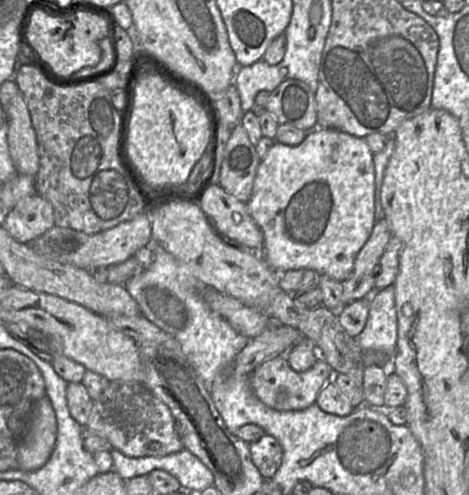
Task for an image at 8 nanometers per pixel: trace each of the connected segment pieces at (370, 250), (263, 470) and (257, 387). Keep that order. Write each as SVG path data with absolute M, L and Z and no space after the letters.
M385 218L375 222L368 240L355 258L351 275L341 282L343 305L348 305L364 297L369 299L376 291L374 289L375 277L380 258L392 236Z
M265 434L249 444L251 459L264 479L271 479L281 465L283 449L279 441Z
M278 355L256 367L249 378L253 392L266 406L278 411L299 411L316 403L319 392L334 374L332 367L321 357L310 369L296 372L288 364L285 355Z

